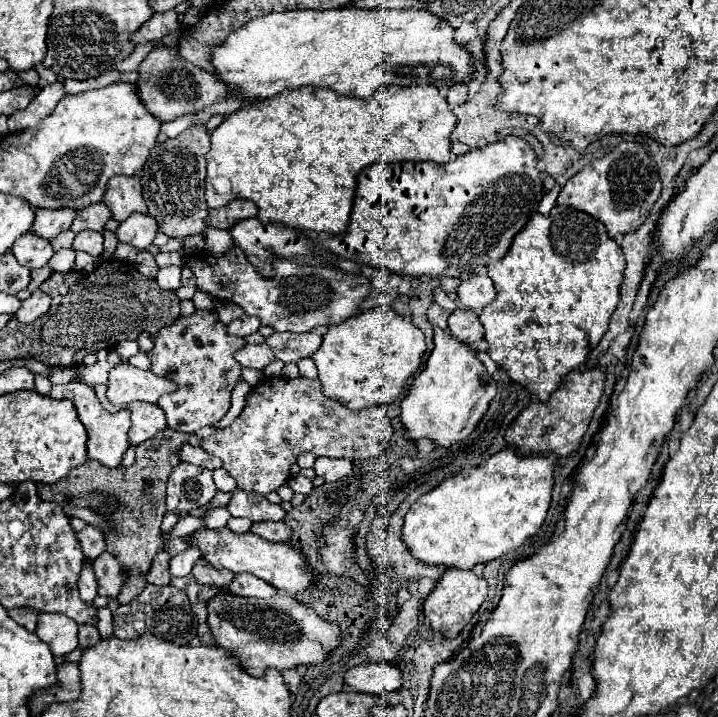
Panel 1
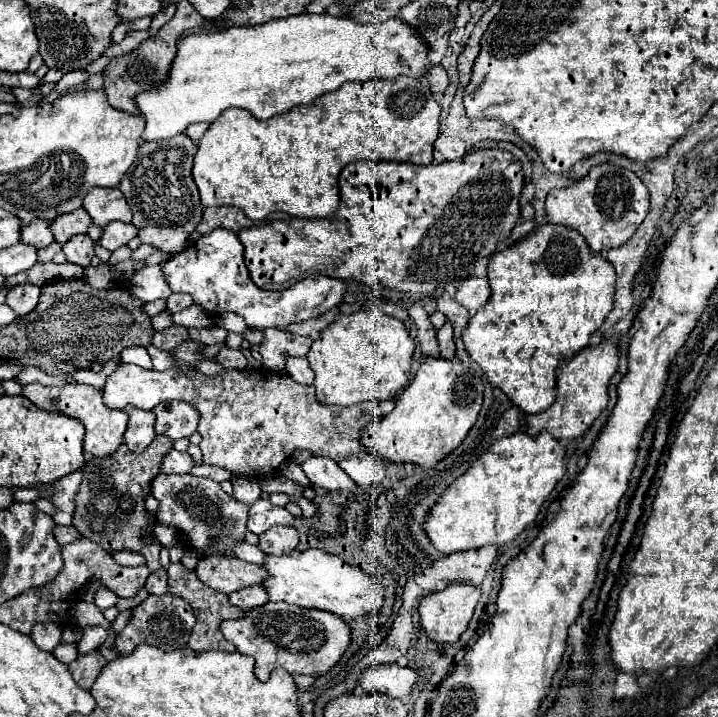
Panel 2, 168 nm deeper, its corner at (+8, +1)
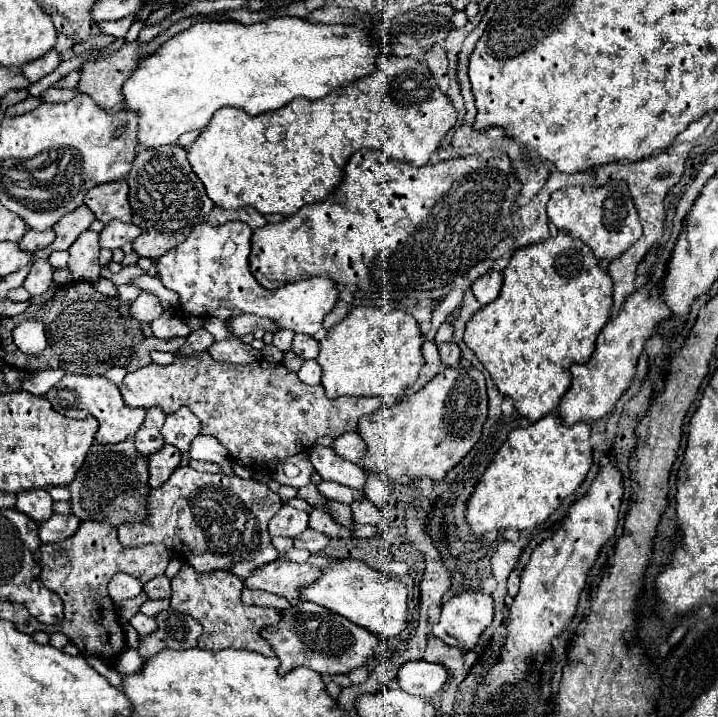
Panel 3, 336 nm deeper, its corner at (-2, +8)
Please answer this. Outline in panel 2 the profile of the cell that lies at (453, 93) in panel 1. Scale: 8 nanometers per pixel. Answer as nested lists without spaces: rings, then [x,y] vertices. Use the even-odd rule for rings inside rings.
[[[432,64],[430,70],[426,72],[426,76],[428,76],[428,82],[430,82],[430,90],[432,92],[442,94],[446,90],[446,86],[448,86],[448,74],[446,74],[446,70],[442,66]]]

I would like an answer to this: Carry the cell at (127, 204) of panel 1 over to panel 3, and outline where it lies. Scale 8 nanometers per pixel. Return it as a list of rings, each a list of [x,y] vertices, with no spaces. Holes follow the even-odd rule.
[[[114,181],[104,183],[88,191],[84,203],[94,211],[96,219],[104,225],[112,219],[120,219],[124,223],[132,221],[132,209],[128,201],[128,183],[126,181]]]

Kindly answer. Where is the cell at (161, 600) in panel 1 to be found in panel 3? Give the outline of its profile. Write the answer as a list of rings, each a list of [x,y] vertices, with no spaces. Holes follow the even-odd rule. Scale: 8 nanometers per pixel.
[[[162,611],[156,615],[156,623],[158,623],[158,631],[152,633],[152,637],[158,637],[158,643],[144,643],[146,637],[140,635],[138,637],[138,653],[142,659],[152,657],[154,653],[170,647],[170,649],[190,649],[196,647],[196,639],[202,633],[202,625],[186,615],[186,613],[178,613],[178,611]]]

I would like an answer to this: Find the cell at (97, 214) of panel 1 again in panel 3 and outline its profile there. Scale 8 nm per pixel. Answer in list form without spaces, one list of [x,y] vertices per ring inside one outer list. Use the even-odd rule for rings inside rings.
[[[86,205],[74,209],[72,213],[66,213],[54,225],[54,233],[56,233],[54,243],[50,247],[42,249],[42,251],[36,251],[34,259],[46,259],[52,251],[64,251],[64,249],[68,249],[78,239],[78,235],[90,227],[92,221],[94,221],[94,213]]]

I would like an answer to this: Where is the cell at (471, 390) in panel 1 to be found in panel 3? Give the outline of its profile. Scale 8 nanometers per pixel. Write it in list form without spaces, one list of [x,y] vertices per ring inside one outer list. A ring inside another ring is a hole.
[[[458,367],[442,369],[412,397],[404,397],[402,401],[398,401],[396,407],[374,411],[358,421],[358,433],[368,445],[368,455],[364,461],[368,467],[378,469],[390,481],[398,481],[404,475],[408,479],[418,479],[420,475],[426,475],[438,481],[474,447],[482,431],[482,425],[486,421],[486,413],[488,413],[488,397],[486,397],[486,385],[482,385],[482,375],[480,381],[476,381],[474,373],[470,371],[462,371]]]

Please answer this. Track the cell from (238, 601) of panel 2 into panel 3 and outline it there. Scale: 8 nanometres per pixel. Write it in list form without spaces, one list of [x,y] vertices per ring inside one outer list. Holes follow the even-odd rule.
[[[242,589],[242,603],[246,605],[262,605],[262,607],[274,607],[274,609],[284,609],[290,607],[290,603],[270,591],[250,591],[250,589]]]

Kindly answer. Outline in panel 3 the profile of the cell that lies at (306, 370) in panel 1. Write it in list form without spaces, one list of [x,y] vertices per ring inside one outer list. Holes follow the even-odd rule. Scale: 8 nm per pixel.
[[[310,359],[310,361],[304,361],[304,365],[300,367],[298,371],[298,377],[308,383],[308,385],[318,385],[320,383],[320,377],[322,377],[322,369],[318,365],[316,359]]]

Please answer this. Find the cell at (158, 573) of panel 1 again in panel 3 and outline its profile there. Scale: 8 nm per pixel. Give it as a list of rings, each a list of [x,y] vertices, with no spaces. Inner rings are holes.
[[[166,575],[152,579],[150,583],[144,585],[144,591],[150,599],[170,599],[170,579]]]

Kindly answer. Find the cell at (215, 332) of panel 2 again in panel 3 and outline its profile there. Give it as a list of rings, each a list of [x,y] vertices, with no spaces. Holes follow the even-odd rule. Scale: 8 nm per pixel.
[[[204,327],[198,329],[198,331],[192,331],[192,333],[188,335],[186,343],[180,347],[180,355],[188,357],[188,355],[192,355],[194,351],[206,351],[214,341],[216,341],[214,335],[210,335]]]

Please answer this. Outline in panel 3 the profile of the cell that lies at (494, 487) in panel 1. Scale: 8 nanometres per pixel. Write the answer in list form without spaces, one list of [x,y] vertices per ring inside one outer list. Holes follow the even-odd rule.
[[[546,415],[540,421],[532,423],[530,427],[512,429],[506,443],[492,457],[490,465],[478,479],[470,499],[466,501],[466,523],[472,535],[482,537],[488,531],[500,531],[500,529],[526,531],[546,521],[548,515],[562,503],[562,499],[572,495],[584,481],[592,465],[592,447],[588,439],[590,439],[588,423],[574,423],[566,427],[562,425],[558,415]]]

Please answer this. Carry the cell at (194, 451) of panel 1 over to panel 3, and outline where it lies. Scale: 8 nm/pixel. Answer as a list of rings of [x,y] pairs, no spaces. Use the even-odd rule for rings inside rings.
[[[164,445],[160,451],[156,451],[148,457],[148,471],[150,471],[148,483],[152,489],[158,489],[164,481],[168,481],[168,477],[180,463],[180,457],[182,457],[180,449],[172,447],[172,445]]]

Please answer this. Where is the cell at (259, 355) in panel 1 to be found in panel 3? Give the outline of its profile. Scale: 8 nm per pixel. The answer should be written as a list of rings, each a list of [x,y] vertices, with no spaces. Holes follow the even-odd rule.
[[[238,337],[216,341],[210,347],[210,355],[222,363],[250,363],[254,359],[262,359],[262,353],[258,349],[242,343]]]

